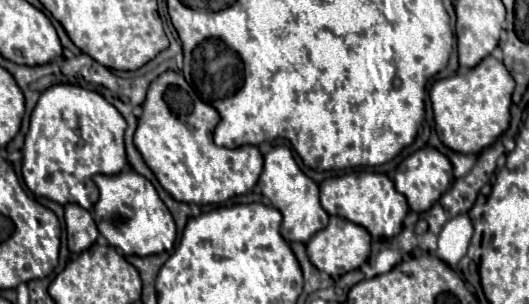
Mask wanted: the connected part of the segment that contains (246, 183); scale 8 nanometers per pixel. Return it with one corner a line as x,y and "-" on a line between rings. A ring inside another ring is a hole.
178,72
160,74
148,88
148,96
142,104
144,112
138,118
138,126
134,134
134,146
142,154
148,168
154,172
160,186
178,202
194,202
194,204
222,204
234,196
246,194
262,172
262,154
256,146
240,146
236,150
220,148
213,140
213,129
220,121
220,116
210,104
204,104
196,96
190,96
190,86

